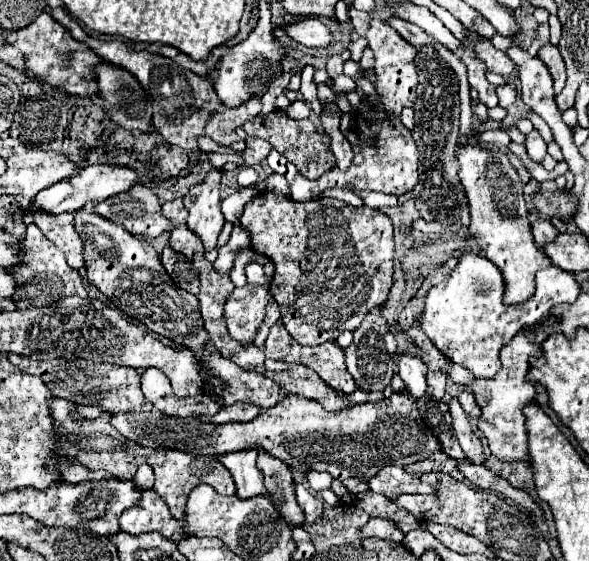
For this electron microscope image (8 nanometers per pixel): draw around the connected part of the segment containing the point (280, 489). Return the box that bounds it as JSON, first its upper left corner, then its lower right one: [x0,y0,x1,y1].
[257,456,303,526]

